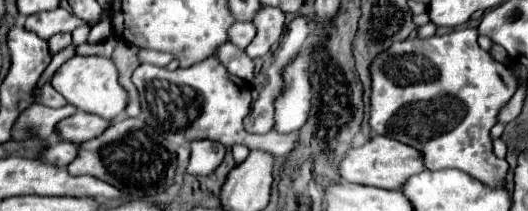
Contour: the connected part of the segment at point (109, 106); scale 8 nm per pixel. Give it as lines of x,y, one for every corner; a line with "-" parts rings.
73,56
55,72
55,76
51,78
51,86
59,94
63,94
65,100
75,108
97,114
105,120
115,120
117,116
121,116
129,100
127,90
119,84
119,72
113,60
101,56

